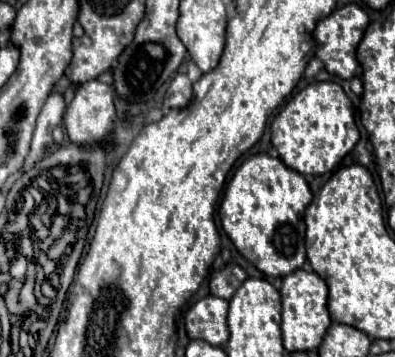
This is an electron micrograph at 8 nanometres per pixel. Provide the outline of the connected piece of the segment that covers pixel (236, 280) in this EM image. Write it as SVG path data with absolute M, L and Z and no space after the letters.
M225 265L209 283L209 289L215 297L221 297L221 299L231 299L233 293L237 291L237 287L241 287L241 283L247 279L247 273L239 267L239 265Z

